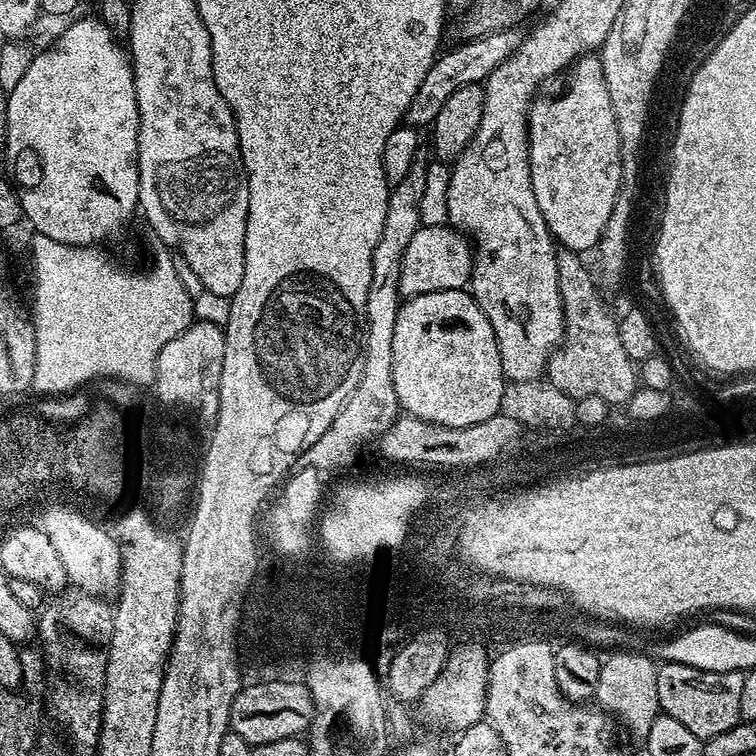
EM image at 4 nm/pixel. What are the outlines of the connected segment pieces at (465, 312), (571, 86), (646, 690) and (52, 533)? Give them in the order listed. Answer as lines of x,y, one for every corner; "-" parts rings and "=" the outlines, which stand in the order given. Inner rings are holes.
455,288
407,297
398,310
398,322
394,322
392,345
394,390
401,409
407,415
442,427
466,427
485,422
499,413
506,387
502,358
494,330
471,291
=
589,54
572,61
563,79
553,79
537,92
535,100
532,101
532,109
528,111
528,157
530,158
530,178
534,186
534,198
538,198
538,210
542,210
542,218
546,218
546,226
552,231
553,241
560,248
568,248
577,254
584,254
587,248
595,249
600,243
602,230
606,230
606,222
610,222
614,202
620,193
622,175
618,126
614,122
614,106
610,106
610,90
606,90
606,78
602,74
602,62
599,55
=
615,651
610,658
605,659
600,665
599,682
596,687
595,701
601,709
606,708
614,715
618,716
633,732
638,740
642,740
649,734
650,726
653,725
657,716
660,714
660,703
658,702
657,690
657,663
648,657
632,652
=
51,503
40,513
38,527
53,543
62,566
66,569
69,583
80,592
106,598
119,589
123,580
123,560
119,541
115,535
99,526
70,506

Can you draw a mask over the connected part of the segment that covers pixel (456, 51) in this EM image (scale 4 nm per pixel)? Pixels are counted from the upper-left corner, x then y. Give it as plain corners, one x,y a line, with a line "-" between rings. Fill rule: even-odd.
516,30
507,32
491,32
489,36
484,36
480,40
465,40
457,43
456,48
452,48
448,53
437,55
436,61
426,70
426,78
422,78
422,86
418,86
418,94
414,94
414,102
406,110
403,123
408,126
420,126
420,123
431,122
438,118
438,110
442,110
442,105
446,103
446,98
454,94
462,86
471,84
483,85
489,74
498,70
510,54
519,46
522,36

